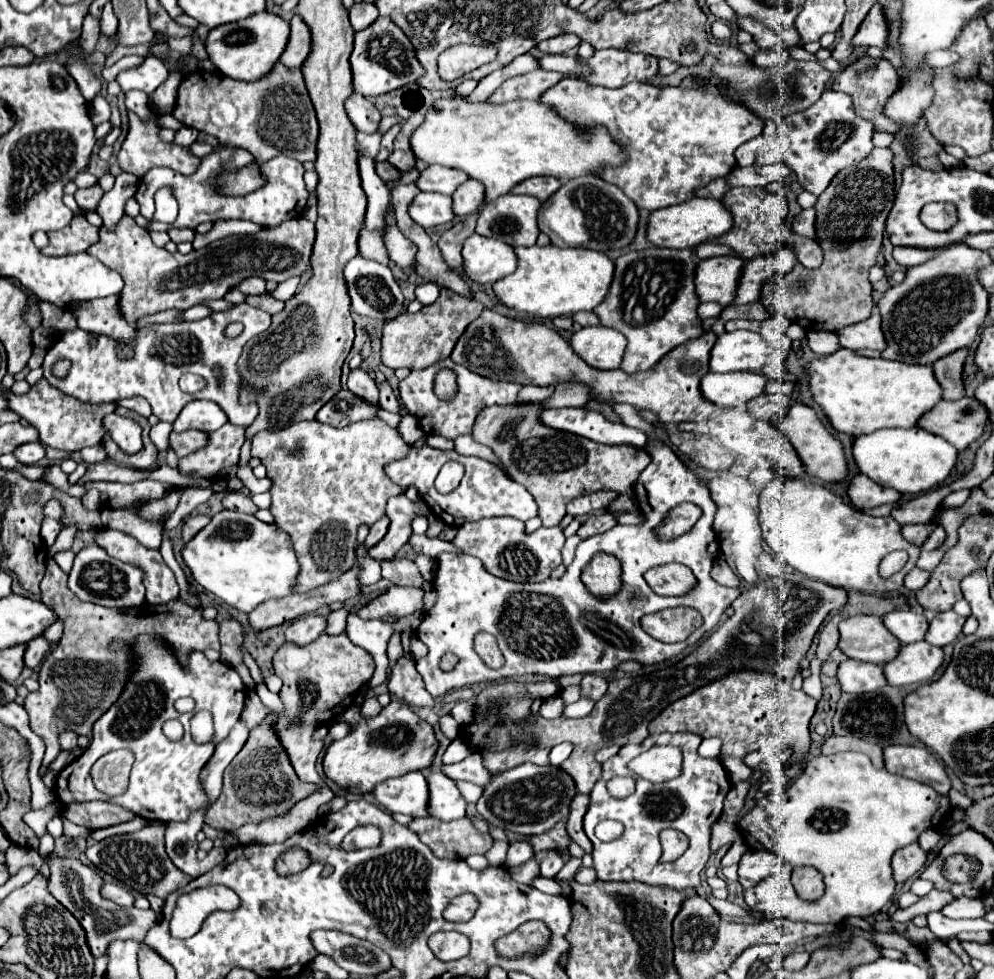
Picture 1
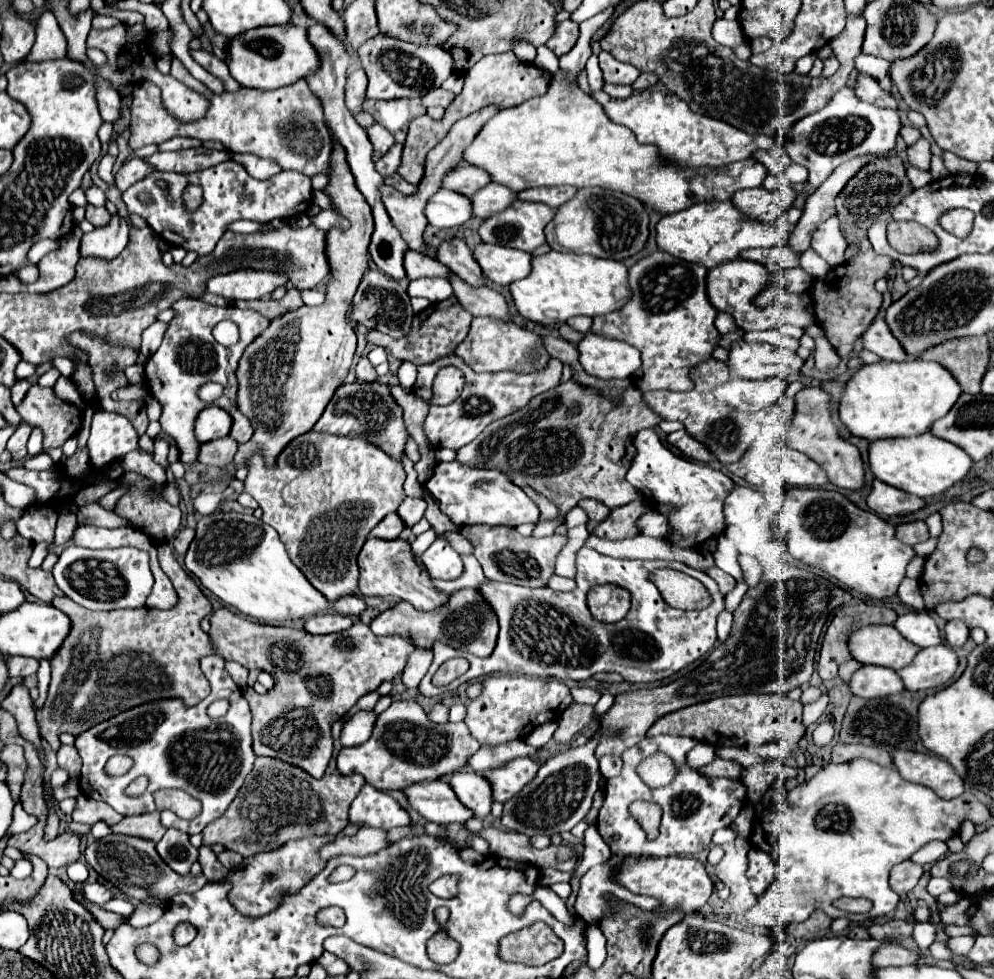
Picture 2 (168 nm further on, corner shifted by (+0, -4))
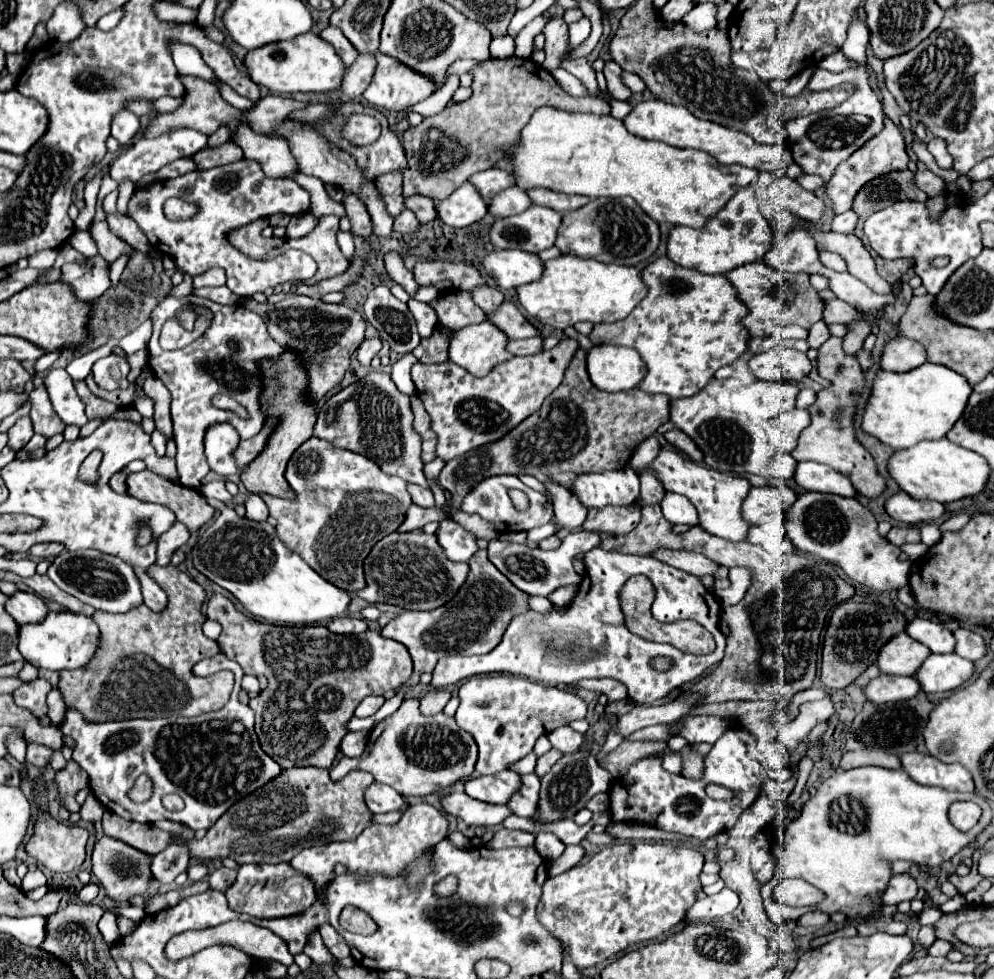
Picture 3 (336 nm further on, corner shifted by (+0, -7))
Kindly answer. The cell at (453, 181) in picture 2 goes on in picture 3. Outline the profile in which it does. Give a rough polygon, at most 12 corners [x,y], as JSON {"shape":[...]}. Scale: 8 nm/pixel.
{"shape":[[501,168],[477,172],[471,182],[489,202],[515,186],[515,176]]}

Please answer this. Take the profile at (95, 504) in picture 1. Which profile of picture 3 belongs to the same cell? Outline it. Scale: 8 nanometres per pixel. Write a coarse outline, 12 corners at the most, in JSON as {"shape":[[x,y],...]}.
{"shape":[[151,470],[129,476],[129,494],[165,504],[197,532],[215,514],[199,490]]}

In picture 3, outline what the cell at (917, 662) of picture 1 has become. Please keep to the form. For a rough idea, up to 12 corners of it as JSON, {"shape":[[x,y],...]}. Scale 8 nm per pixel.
{"shape":[[931,654],[915,678],[923,692],[949,692],[973,676],[973,662]]}

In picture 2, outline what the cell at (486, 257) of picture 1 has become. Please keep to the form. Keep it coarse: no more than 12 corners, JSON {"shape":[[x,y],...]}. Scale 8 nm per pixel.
{"shape":[[481,243],[473,251],[483,275],[509,285],[531,271],[531,255]]}

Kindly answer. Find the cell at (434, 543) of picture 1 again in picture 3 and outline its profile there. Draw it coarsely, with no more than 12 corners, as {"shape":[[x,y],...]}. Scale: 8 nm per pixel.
{"shape":[[530,596],[531,610],[549,614],[553,604],[549,598]]}

